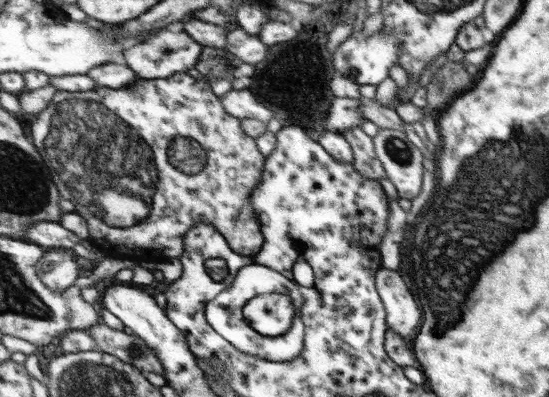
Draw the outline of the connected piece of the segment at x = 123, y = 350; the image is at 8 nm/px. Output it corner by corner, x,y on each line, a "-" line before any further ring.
103,322
91,326
89,332
96,339
97,351
113,354
124,362
138,367
142,372
157,372
165,376
162,361
143,338
115,330

